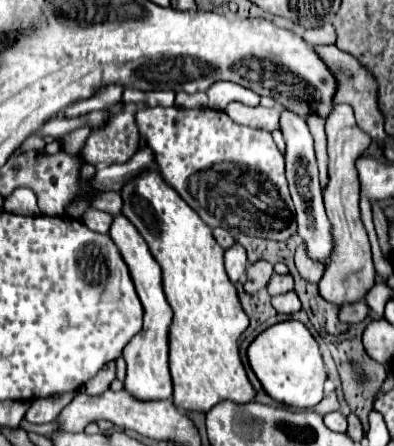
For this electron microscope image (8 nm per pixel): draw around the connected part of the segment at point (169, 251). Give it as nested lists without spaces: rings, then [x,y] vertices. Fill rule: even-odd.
[[[145,168],[135,174],[123,188],[123,214],[145,238],[153,258],[163,270],[163,290],[169,306],[173,308],[173,322],[169,328],[169,370],[173,378],[173,402],[181,410],[201,410],[207,412],[217,400],[233,400],[237,404],[249,402],[255,396],[253,386],[247,380],[239,358],[237,340],[247,328],[249,320],[239,304],[233,282],[223,268],[223,248],[219,248],[213,238],[211,228],[199,218],[199,214],[171,188],[157,168]]]

